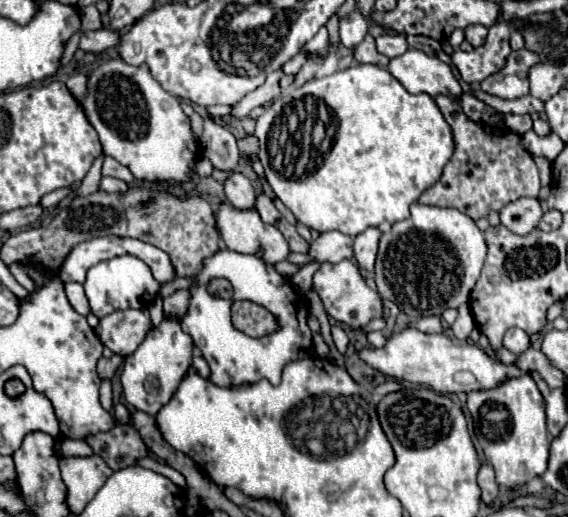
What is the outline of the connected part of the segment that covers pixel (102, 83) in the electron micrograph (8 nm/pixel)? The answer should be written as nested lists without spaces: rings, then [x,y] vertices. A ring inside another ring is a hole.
[[[112,58],[88,72],[88,92],[80,100],[88,122],[100,136],[106,156],[112,156],[138,180],[188,180],[188,172],[200,154],[192,136],[190,120],[182,112],[180,100],[170,96],[148,72],[148,66],[130,66],[122,58]]]

